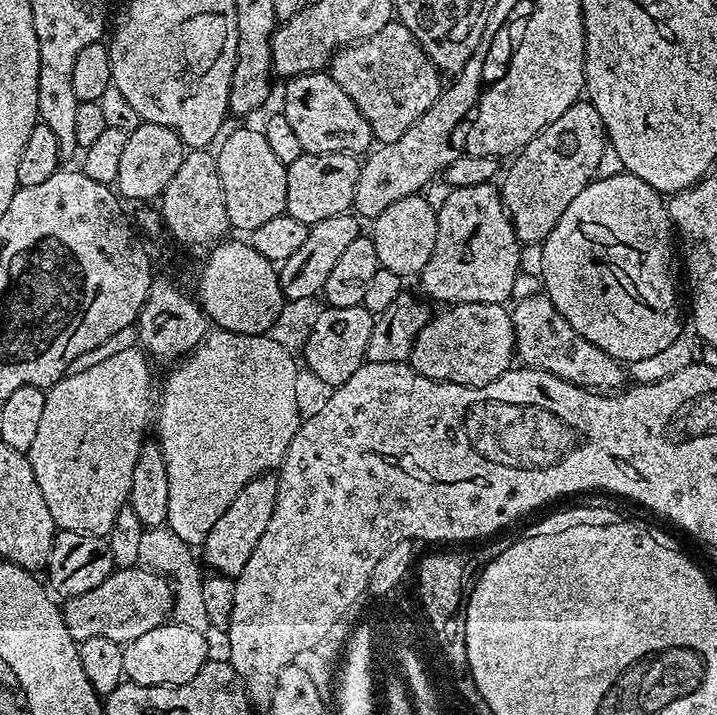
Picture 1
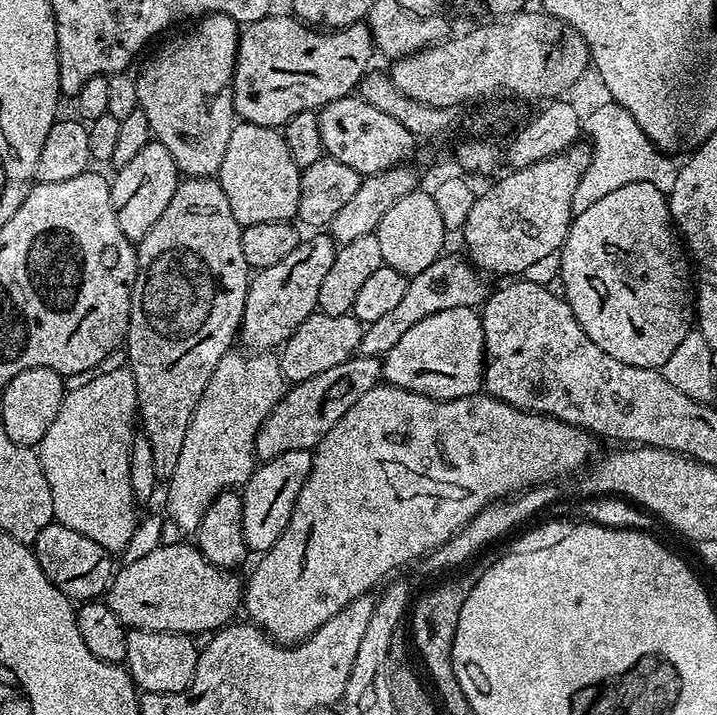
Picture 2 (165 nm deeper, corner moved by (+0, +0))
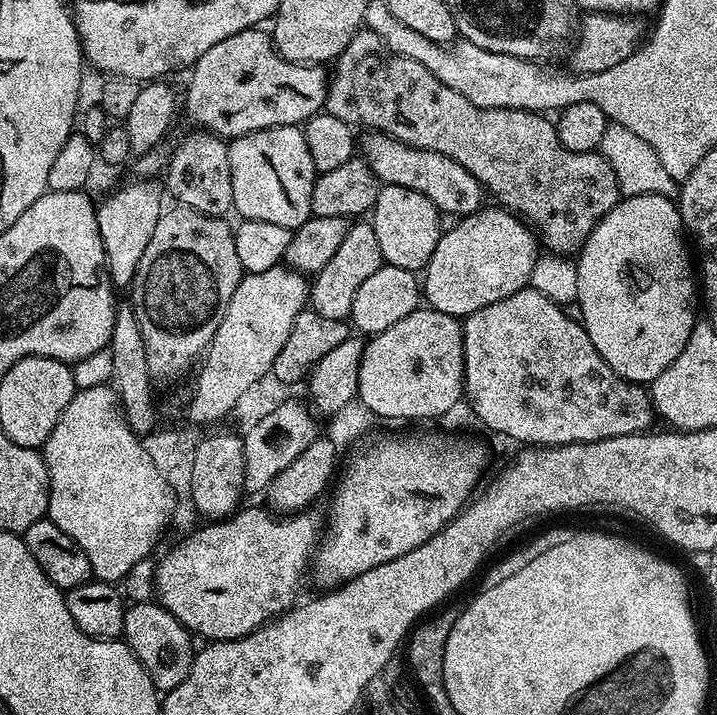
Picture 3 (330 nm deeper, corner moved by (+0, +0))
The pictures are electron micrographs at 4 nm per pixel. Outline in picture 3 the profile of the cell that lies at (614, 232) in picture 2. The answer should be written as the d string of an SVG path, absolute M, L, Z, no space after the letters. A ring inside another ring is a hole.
M658 193L624 196L600 219L598 226L594 226L590 238L586 238L575 257L578 274L575 303L580 304L578 319L586 334L590 334L594 350L602 354L610 370L632 384L651 385L652 380L658 378L658 374L662 374L662 370L666 370L666 366L670 366L678 354L682 354L682 346L686 346L690 330L694 330L698 323L698 272L685 236L684 220L675 199Z

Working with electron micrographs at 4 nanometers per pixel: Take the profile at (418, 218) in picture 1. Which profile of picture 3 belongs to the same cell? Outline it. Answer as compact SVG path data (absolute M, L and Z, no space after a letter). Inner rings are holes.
M383 185L370 213L370 223L374 235L378 237L378 247L382 249L385 264L398 266L402 270L419 273L430 262L434 246L442 231L442 214L418 190L406 190L406 186Z

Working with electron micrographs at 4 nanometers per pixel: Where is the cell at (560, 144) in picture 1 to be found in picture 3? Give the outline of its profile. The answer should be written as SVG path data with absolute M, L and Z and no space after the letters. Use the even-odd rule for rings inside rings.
M485 206L479 212L459 217L449 232L448 229L441 231L438 246L434 246L430 262L422 269L422 296L427 307L463 318L474 314L474 310L482 310L482 306L502 302L502 298L510 298L510 294L529 287L528 279L538 259L538 237L515 212L503 206L495 207Z

